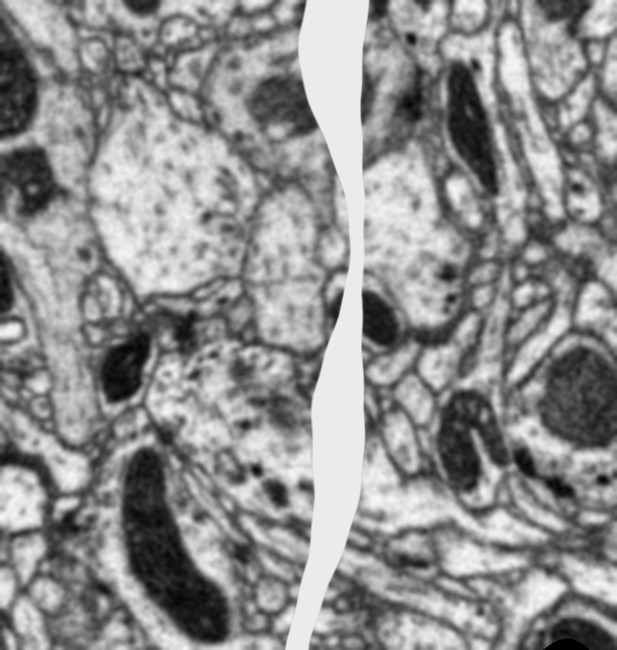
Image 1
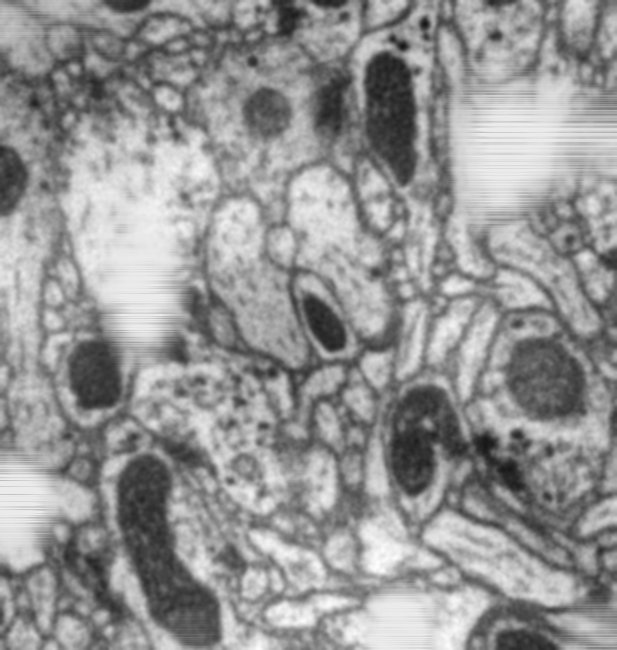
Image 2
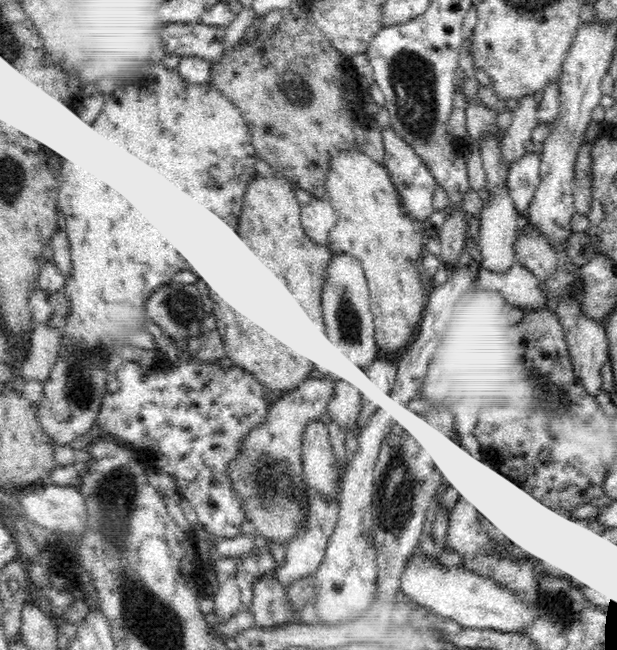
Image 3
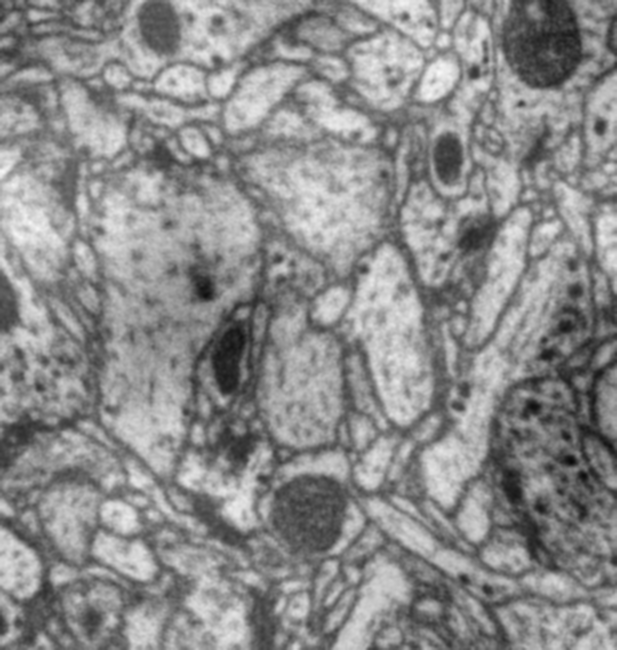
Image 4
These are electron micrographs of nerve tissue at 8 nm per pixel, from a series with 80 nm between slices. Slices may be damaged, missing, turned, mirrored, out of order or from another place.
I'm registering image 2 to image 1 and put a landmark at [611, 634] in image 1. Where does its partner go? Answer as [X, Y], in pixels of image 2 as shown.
[553, 642]

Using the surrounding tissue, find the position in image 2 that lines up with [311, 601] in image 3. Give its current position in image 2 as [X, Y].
[340, 565]

